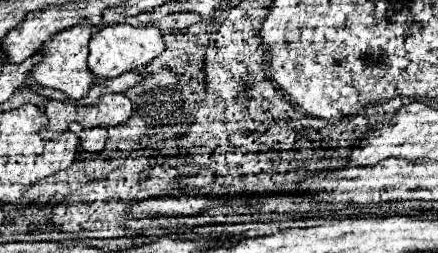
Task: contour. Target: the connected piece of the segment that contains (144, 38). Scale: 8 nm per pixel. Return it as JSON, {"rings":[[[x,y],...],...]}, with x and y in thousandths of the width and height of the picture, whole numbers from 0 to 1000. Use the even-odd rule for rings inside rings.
{"rings":[[[258,95],[212,134],[208,174],[203,174],[203,269],[226,308],[263,308],[295,277],[317,277],[336,261],[372,198],[377,198],[372,134],[363,111],[354,103],[308,111],[299,95]]]}

